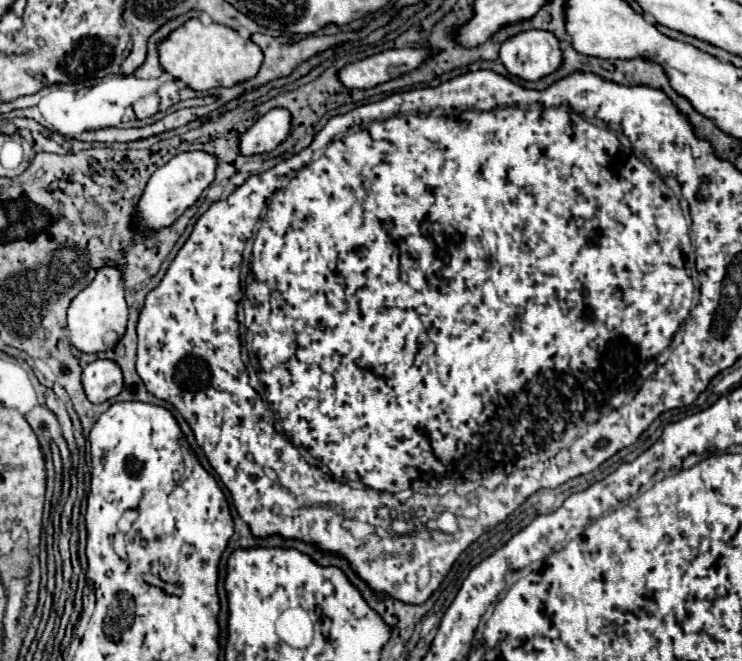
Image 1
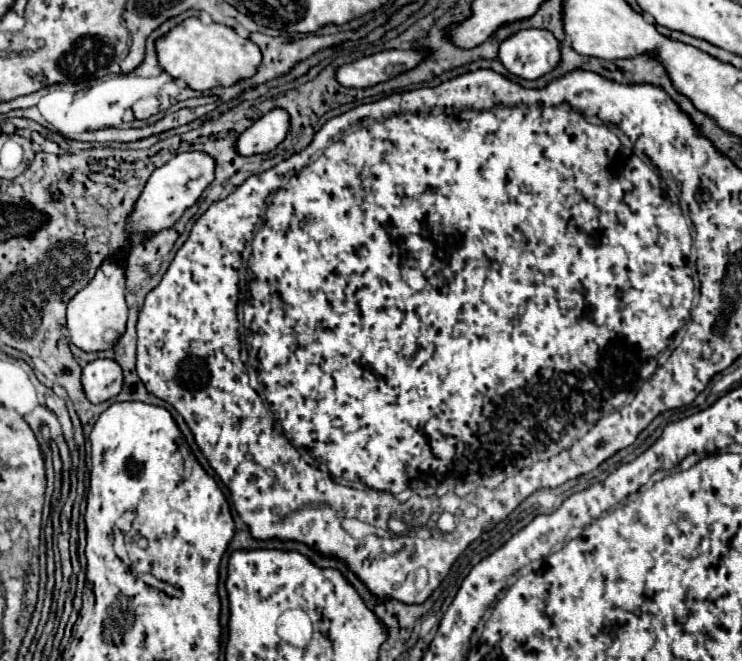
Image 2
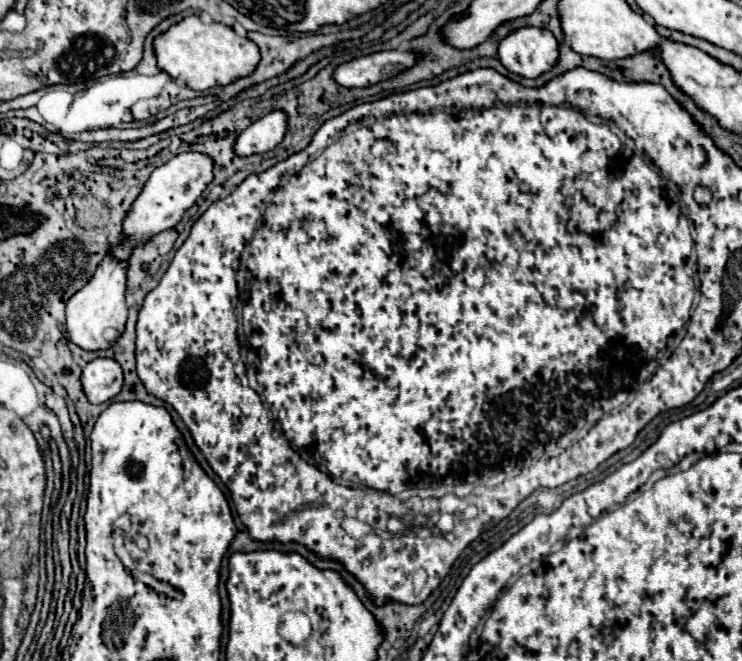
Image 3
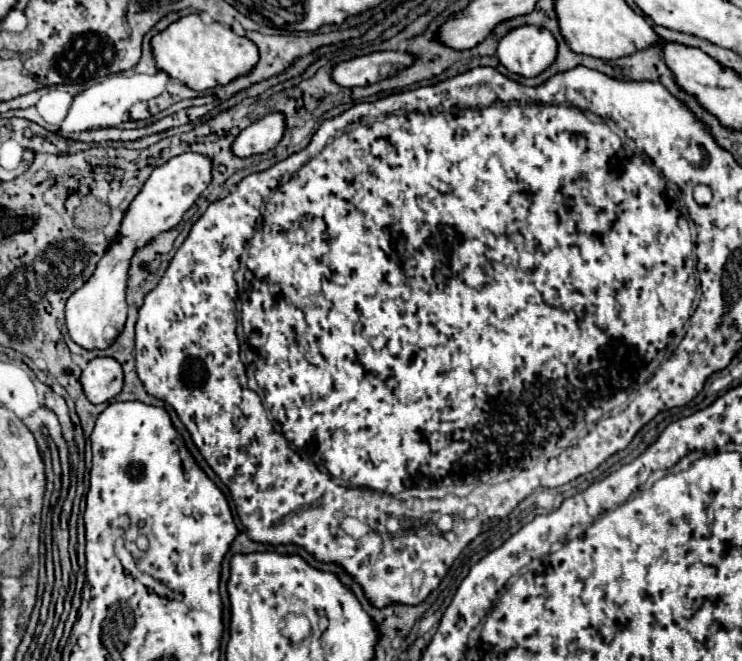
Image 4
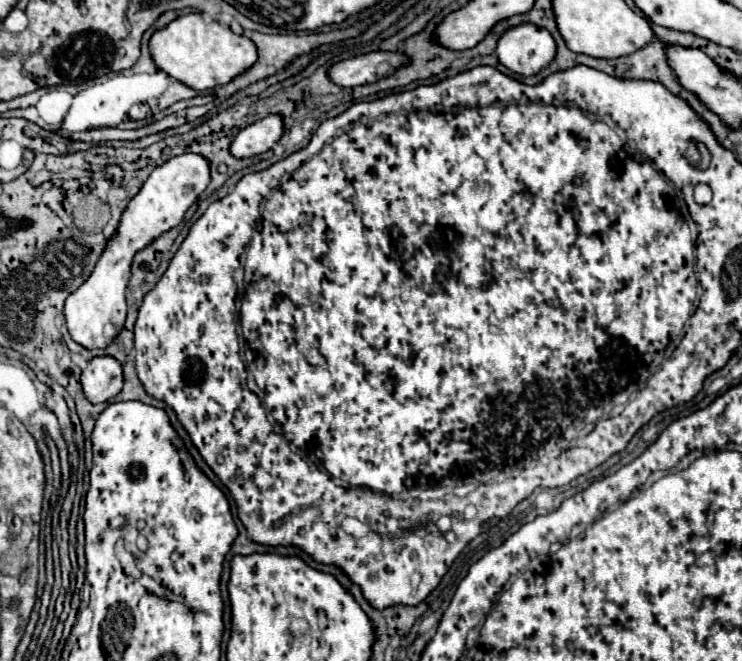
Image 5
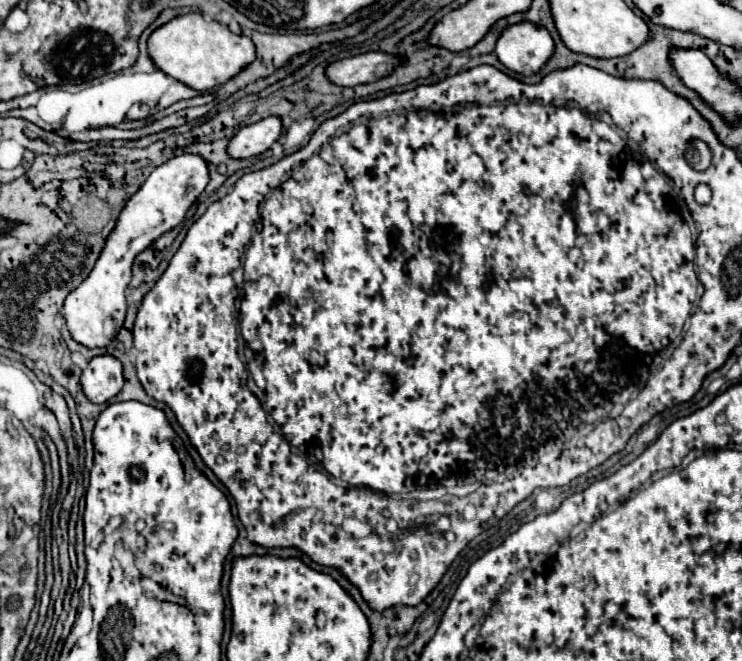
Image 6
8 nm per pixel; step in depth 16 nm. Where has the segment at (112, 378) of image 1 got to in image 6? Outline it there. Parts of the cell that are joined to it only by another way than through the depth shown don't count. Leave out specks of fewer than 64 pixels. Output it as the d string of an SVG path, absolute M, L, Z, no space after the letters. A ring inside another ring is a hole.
M94 356L82 372L82 388L90 402L102 404L114 398L124 384L122 364L114 356Z

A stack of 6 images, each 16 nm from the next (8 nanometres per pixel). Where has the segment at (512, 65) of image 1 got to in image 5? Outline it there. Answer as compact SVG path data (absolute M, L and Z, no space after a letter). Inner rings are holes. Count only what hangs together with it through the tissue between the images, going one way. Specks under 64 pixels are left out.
M528 22L508 28L496 46L498 60L522 76L538 74L554 58L554 52L556 44L550 32Z

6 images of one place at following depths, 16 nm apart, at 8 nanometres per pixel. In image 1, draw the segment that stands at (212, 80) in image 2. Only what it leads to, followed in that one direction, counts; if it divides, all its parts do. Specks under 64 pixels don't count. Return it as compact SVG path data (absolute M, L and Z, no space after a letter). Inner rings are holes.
M198 18L186 20L182 26L172 30L158 44L160 66L174 78L186 82L192 90L210 90L216 86L234 86L256 76L262 64L262 50L252 42L238 36L224 24L202 24Z

